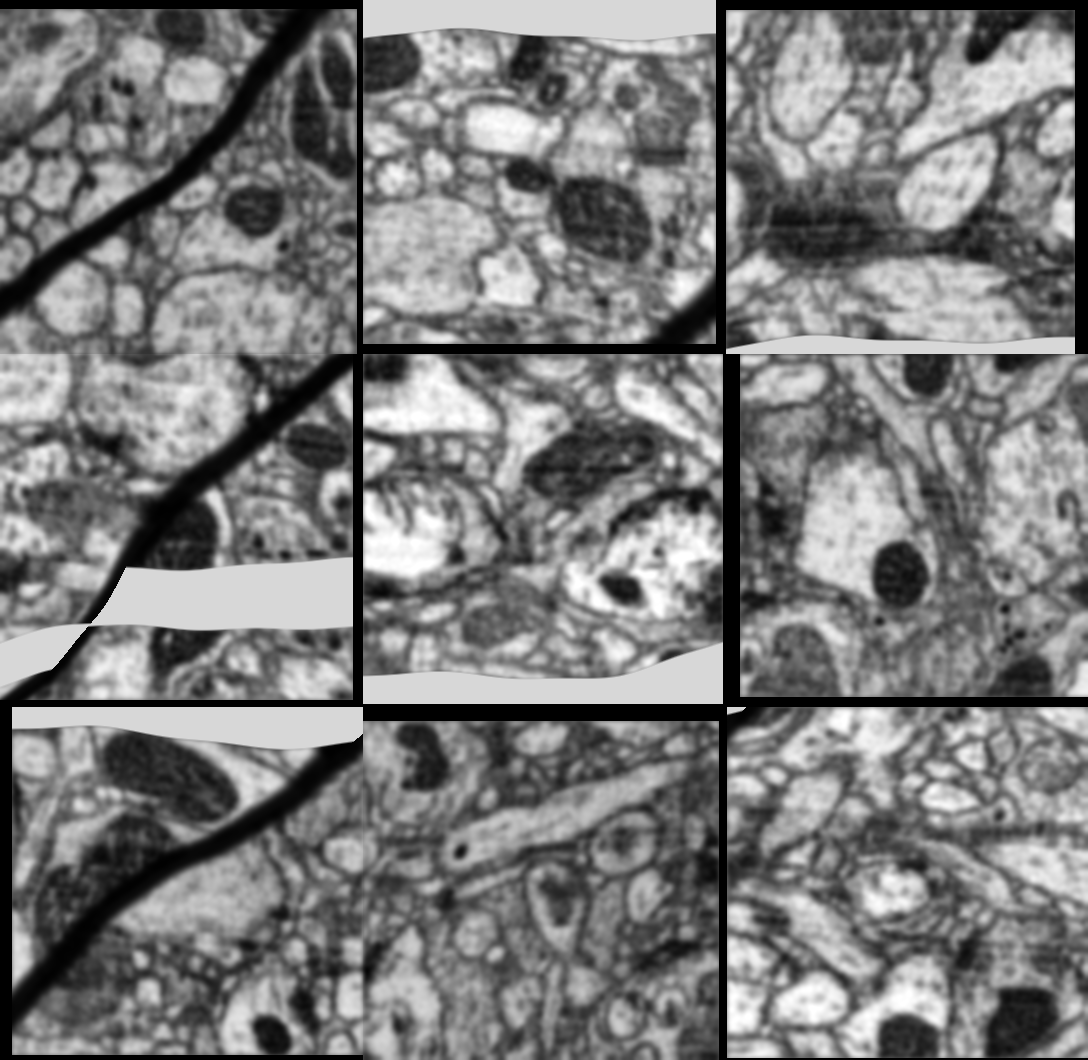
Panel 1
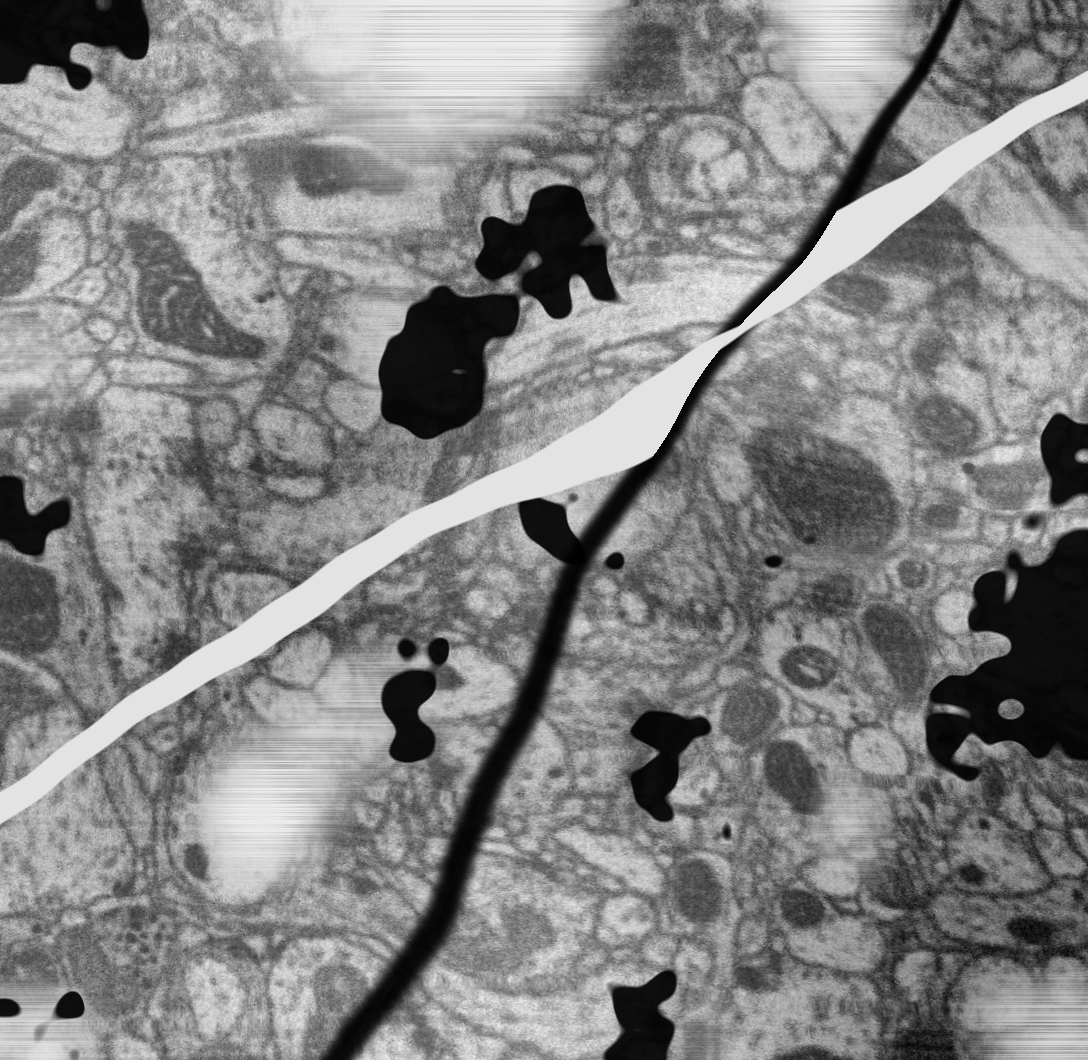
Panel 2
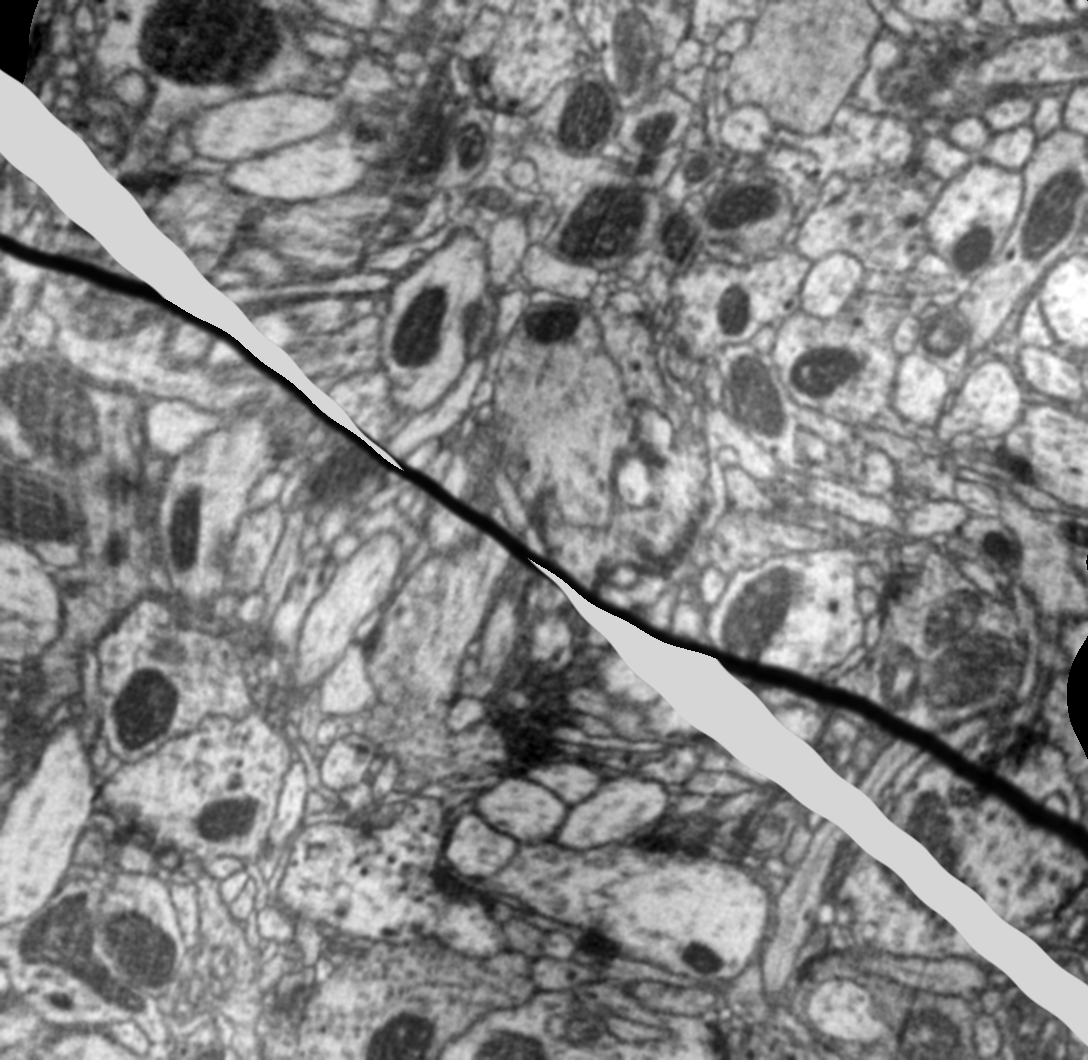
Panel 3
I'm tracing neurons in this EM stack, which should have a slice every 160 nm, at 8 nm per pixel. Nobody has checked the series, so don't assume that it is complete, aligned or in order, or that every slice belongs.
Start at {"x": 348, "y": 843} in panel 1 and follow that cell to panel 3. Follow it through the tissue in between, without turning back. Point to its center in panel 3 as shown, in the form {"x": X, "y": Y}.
{"x": 346, "y": 761}

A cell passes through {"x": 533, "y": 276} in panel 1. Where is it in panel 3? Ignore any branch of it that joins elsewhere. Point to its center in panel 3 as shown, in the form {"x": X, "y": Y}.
{"x": 746, "y": 129}

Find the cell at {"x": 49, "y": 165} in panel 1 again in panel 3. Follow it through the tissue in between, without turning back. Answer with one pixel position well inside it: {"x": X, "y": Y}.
{"x": 1014, "y": 147}

